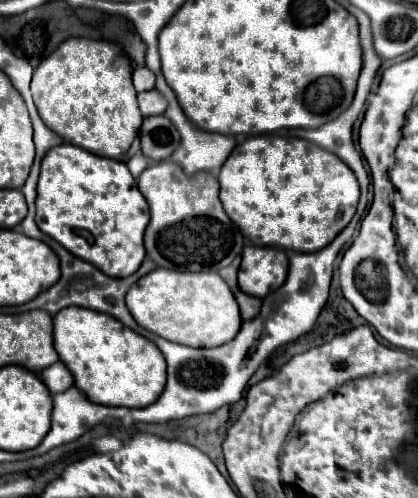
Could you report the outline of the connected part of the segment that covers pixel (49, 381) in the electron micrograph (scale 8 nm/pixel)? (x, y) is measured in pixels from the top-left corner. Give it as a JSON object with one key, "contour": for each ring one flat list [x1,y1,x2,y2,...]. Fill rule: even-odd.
{"contour":[[58,360,56,364,44,368,44,370,40,372,40,378,44,380,44,384,48,386,48,390,50,390,52,394,56,394,56,392,64,392,66,388,70,388,70,386,74,384,72,374,68,372,68,368,66,368,60,360]]}

